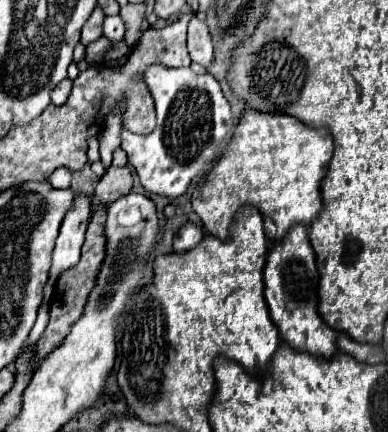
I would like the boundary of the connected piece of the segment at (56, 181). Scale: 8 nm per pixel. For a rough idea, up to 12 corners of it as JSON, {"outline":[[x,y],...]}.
{"outline":[[55,170],[49,178],[53,188],[71,186],[71,170]]}

